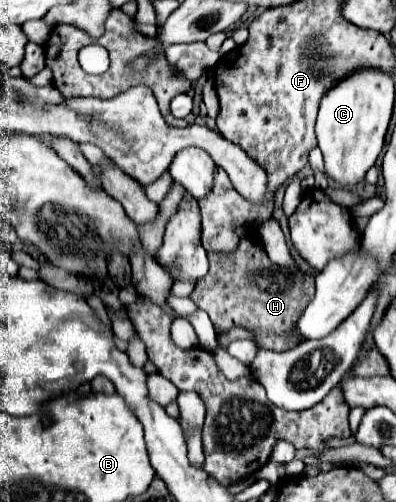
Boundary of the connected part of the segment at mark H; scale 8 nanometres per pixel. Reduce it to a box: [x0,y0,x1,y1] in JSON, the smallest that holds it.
[190,238,314,352]

